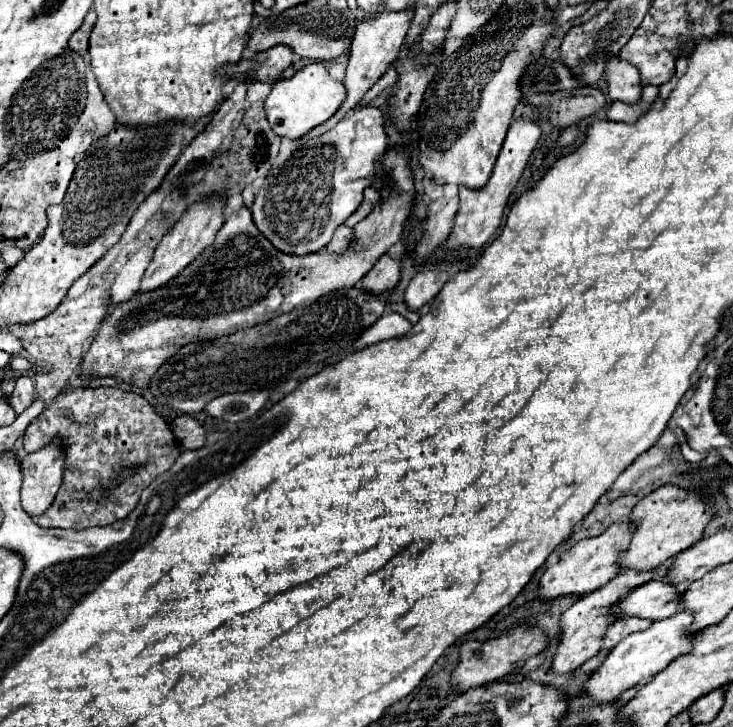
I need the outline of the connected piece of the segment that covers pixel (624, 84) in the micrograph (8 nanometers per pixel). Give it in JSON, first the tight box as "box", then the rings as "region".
{"box":[606,57,640,103],"region":[[[612,57],[608,61],[608,71],[606,71],[606,83],[608,83],[608,97],[612,101],[622,101],[622,103],[636,103],[640,99],[640,75],[636,67],[630,63],[624,63],[618,57]]]}

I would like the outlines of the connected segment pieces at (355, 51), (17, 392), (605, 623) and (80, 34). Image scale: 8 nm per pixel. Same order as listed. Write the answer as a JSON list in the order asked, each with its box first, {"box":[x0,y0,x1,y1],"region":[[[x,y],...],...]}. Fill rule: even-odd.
[{"box":[300,11,412,141],"region":[[[378,11],[372,19],[368,21],[362,21],[356,25],[356,35],[352,39],[352,47],[350,47],[350,59],[348,59],[348,69],[346,69],[346,79],[344,79],[344,85],[346,85],[346,91],[348,91],[348,97],[344,101],[344,105],[338,109],[338,113],[328,119],[326,123],[318,125],[312,133],[304,135],[300,141],[306,141],[310,137],[318,137],[322,135],[324,131],[332,129],[340,119],[344,119],[352,109],[354,105],[362,99],[362,95],[386,73],[386,69],[396,61],[396,57],[400,55],[400,49],[404,45],[404,39],[406,39],[406,31],[408,31],[408,23],[412,21],[412,11]]]},{"box":[10,377,34,415],"region":[[[18,377],[16,389],[10,395],[12,409],[20,415],[26,407],[32,405],[32,401],[34,401],[34,381],[32,381],[32,377]]]},{"box":[554,565,668,673],"region":[[[666,565],[658,567],[656,571],[646,571],[644,575],[638,575],[638,571],[622,571],[618,577],[608,581],[604,587],[598,587],[596,591],[584,595],[584,599],[578,599],[564,615],[562,615],[562,629],[564,635],[560,639],[560,645],[554,655],[554,673],[570,673],[578,667],[582,667],[590,657],[594,657],[600,651],[600,643],[604,639],[604,631],[616,621],[612,619],[612,607],[616,607],[616,601],[624,599],[632,587],[640,587],[640,583],[648,583],[654,577],[664,577],[664,571],[668,571]]]},{"box":[70,11,96,55],"region":[[[90,11],[82,23],[82,27],[70,37],[70,47],[72,51],[76,51],[78,55],[84,55],[88,51],[88,37],[92,33],[92,27],[94,27],[94,21],[96,21],[96,13]]]}]

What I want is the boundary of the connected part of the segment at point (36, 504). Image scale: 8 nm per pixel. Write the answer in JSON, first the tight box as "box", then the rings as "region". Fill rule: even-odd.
{"box":[22,441,64,515],"region":[[[58,441],[22,459],[22,507],[28,515],[42,515],[52,505],[62,483],[62,473],[64,449]]]}

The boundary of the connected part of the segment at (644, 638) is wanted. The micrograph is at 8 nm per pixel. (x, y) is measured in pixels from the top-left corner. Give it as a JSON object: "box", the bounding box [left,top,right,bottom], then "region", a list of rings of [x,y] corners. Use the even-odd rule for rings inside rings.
{"box":[588,611,698,699],"region":[[[678,611],[676,615],[654,621],[648,629],[630,635],[622,643],[618,643],[612,653],[602,661],[598,671],[588,679],[588,697],[590,699],[612,699],[640,683],[650,681],[656,673],[668,667],[680,655],[686,655],[692,649],[692,641],[698,631],[690,629],[694,623],[694,615],[690,611]]]}

